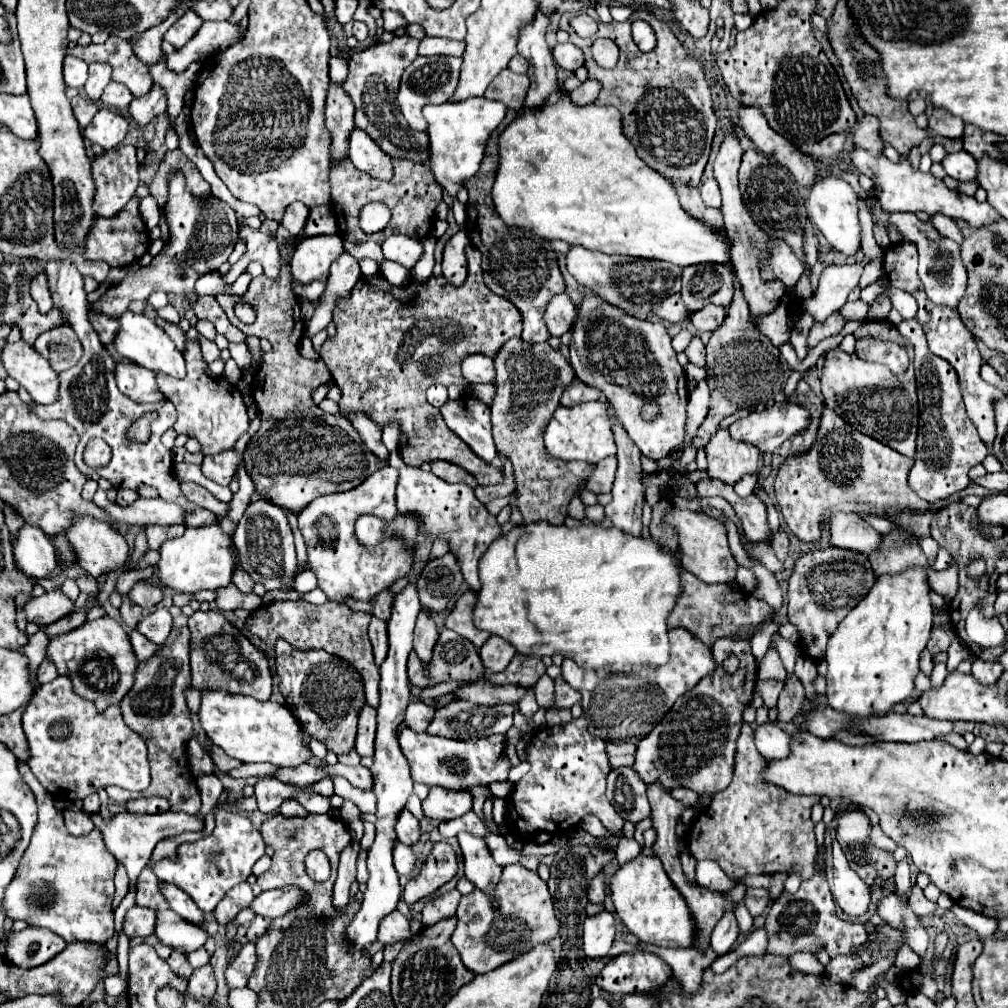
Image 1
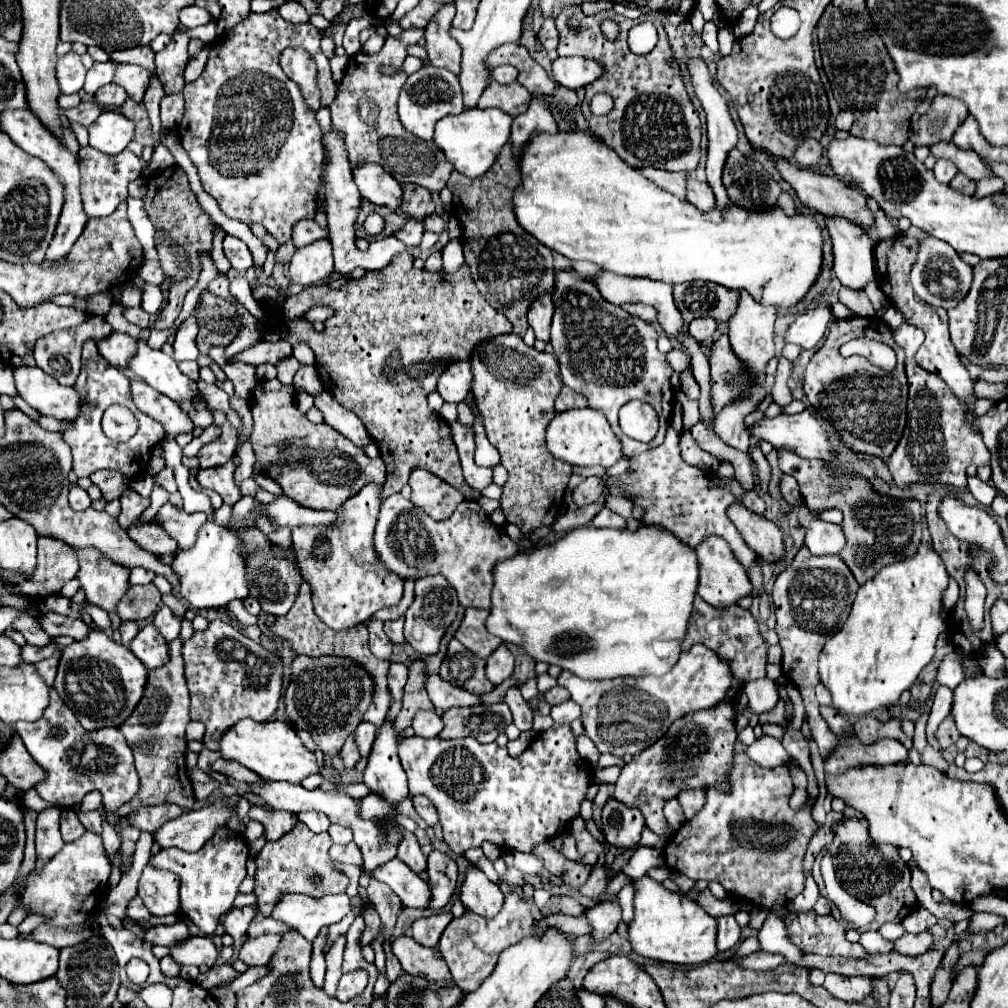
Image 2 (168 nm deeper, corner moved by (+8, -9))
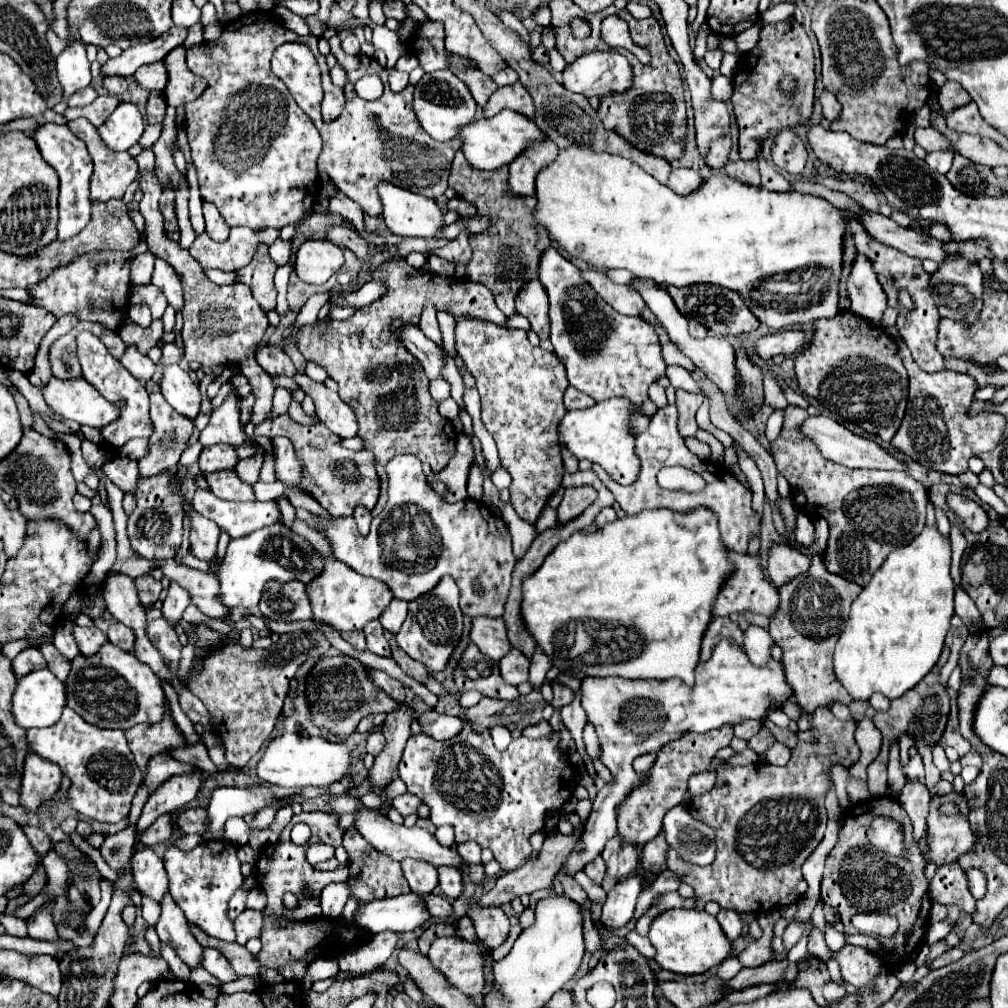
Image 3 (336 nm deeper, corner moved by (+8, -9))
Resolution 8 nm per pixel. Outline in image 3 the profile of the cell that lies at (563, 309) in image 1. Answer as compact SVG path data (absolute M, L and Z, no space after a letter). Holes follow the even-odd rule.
M539 281L523 285L523 291L515 297L515 307L529 319L531 329L539 335L539 339L549 339L549 300L545 287Z

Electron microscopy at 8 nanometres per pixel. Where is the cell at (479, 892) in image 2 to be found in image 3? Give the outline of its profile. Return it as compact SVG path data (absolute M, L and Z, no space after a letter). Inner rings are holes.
M471 905L469 917L477 929L479 941L487 949L497 949L499 945L505 943L509 935L509 917L503 913L501 907L481 907L481 905Z

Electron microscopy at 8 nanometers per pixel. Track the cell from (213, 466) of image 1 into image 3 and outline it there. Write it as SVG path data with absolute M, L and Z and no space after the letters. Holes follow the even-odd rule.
M217 471L205 475L211 491L225 501L255 501L253 487L237 477L235 471Z

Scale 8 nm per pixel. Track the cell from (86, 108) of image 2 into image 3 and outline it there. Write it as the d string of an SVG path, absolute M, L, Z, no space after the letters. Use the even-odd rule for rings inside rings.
M99 95L91 105L87 105L87 107L79 107L79 109L71 109L71 107L67 107L65 109L65 113L63 113L63 117L65 119L77 119L77 117L85 117L85 119L89 119L95 127L99 127L99 125L103 125L105 123L105 119L115 111L115 107L121 103L121 99L119 97L115 97L115 95Z

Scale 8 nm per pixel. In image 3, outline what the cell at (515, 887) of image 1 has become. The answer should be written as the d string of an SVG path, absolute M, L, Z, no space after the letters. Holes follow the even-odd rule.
M457 937L435 939L427 959L445 975L445 979L469 997L477 997L483 991L483 955L475 943Z

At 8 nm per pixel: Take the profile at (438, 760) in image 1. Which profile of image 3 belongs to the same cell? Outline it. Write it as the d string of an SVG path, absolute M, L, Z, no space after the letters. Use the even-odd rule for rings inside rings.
M465 725L459 735L447 741L435 741L425 733L411 735L401 763L399 777L405 781L407 791L417 795L429 807L429 819L435 827L451 825L455 829L455 843L477 841L481 847L493 851L493 857L505 871L513 871L531 857L529 835L543 829L545 813L567 803L577 787L577 773L563 753L557 751L559 733L543 739L513 739L505 751L493 747L487 727Z

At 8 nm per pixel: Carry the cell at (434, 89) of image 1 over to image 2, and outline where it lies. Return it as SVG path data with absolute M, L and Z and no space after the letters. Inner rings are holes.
M425 65L417 73L409 75L399 95L399 121L403 123L407 131L411 131L415 137L421 137L421 139L433 137L435 121L439 121L445 115L459 113L463 109L465 107L463 107L461 85L459 85L457 75L447 69L433 67L433 65Z

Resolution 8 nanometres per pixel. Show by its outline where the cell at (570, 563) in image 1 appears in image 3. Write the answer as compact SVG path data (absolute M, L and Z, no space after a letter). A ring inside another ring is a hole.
M667 507L641 511L635 517L623 517L615 519L603 529L595 531L577 531L567 541L559 543L555 551L543 561L543 565L523 581L523 605L521 615L525 621L527 631L535 639L537 645L545 651L545 655L553 661L555 667L569 671L575 677L625 677L625 679L671 679L679 677L687 685L693 683L693 671L699 663L699 651L701 651L701 639L703 631L707 631L707 625L713 617L713 605L723 589L725 579L733 573L733 563L727 559L727 547L719 535L717 519L707 507L697 507L695 511L671 511Z

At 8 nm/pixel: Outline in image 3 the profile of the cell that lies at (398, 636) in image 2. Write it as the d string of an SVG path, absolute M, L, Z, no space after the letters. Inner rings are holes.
M385 631L385 639L389 641L389 645L391 645L391 657L395 659L395 663L407 673L407 675L411 675L413 679L417 679L419 683L423 683L423 679L427 679L429 675L427 675L427 669L425 669L425 665L423 663L419 663L419 661L413 661L399 645L397 645L397 641L395 641L395 635L393 633L389 633L389 631Z

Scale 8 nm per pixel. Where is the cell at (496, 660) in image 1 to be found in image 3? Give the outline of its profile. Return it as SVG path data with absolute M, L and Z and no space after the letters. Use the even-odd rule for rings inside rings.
M511 649L511 653L507 653L499 661L501 675L511 685L519 685L529 679L529 665L531 665L531 661L519 649Z

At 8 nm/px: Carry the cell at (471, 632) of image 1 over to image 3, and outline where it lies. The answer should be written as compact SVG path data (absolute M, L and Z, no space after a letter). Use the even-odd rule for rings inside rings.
M475 617L471 627L471 641L481 649L481 653L489 655L493 661L501 661L513 649L501 617Z

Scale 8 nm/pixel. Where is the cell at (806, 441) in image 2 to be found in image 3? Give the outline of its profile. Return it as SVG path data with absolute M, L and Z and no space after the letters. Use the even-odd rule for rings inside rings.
M809 417L805 423L803 423L803 433L807 437L811 437L819 451L831 459L833 463L839 463L839 465L845 465L845 467L853 467L853 469L885 469L885 471L907 471L907 465L899 459L895 459L887 449L883 449L879 443L871 441L871 439L865 439L861 435L855 435L853 431L845 429L841 423L837 423L835 419L831 417Z

